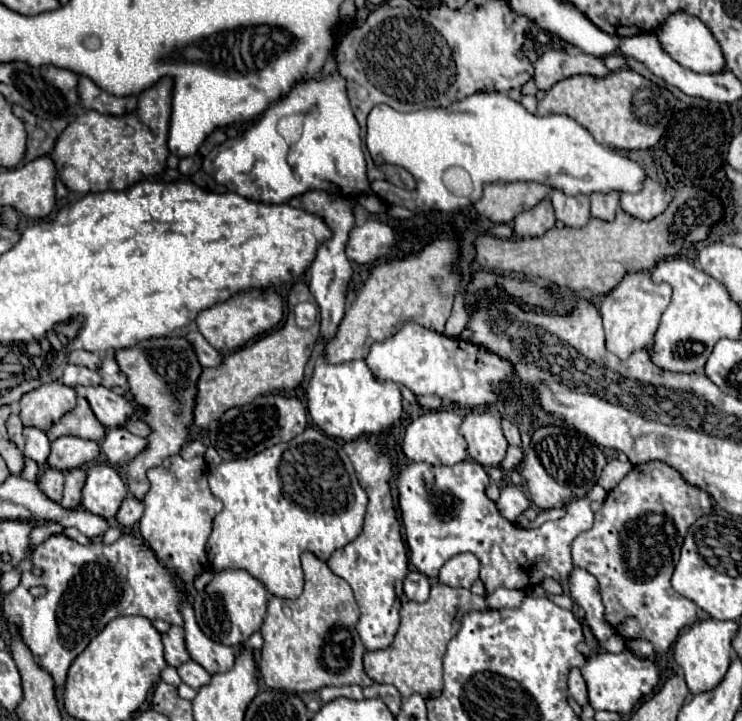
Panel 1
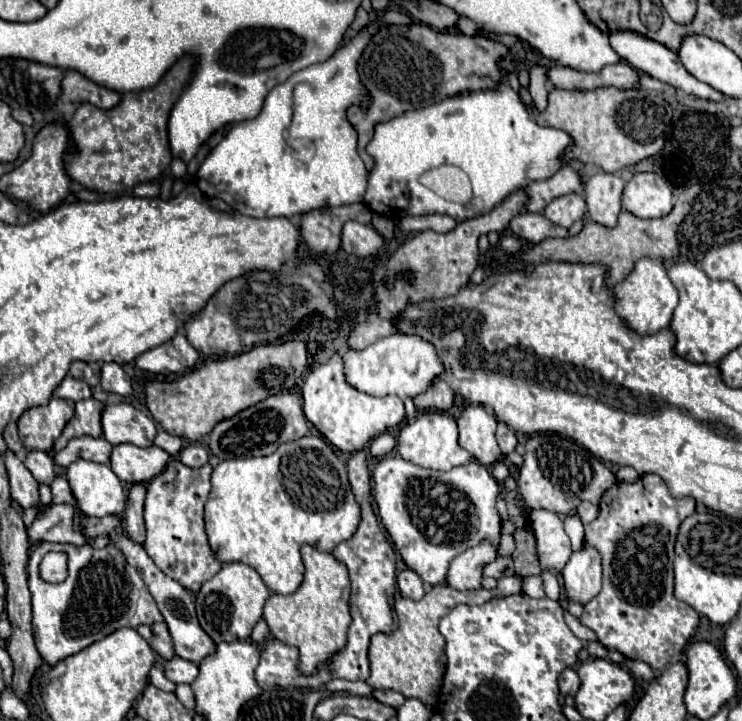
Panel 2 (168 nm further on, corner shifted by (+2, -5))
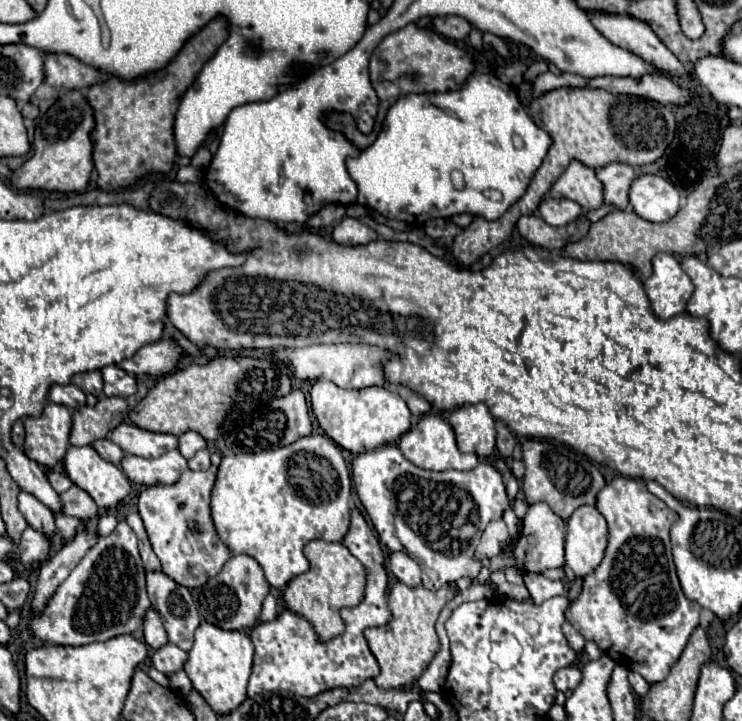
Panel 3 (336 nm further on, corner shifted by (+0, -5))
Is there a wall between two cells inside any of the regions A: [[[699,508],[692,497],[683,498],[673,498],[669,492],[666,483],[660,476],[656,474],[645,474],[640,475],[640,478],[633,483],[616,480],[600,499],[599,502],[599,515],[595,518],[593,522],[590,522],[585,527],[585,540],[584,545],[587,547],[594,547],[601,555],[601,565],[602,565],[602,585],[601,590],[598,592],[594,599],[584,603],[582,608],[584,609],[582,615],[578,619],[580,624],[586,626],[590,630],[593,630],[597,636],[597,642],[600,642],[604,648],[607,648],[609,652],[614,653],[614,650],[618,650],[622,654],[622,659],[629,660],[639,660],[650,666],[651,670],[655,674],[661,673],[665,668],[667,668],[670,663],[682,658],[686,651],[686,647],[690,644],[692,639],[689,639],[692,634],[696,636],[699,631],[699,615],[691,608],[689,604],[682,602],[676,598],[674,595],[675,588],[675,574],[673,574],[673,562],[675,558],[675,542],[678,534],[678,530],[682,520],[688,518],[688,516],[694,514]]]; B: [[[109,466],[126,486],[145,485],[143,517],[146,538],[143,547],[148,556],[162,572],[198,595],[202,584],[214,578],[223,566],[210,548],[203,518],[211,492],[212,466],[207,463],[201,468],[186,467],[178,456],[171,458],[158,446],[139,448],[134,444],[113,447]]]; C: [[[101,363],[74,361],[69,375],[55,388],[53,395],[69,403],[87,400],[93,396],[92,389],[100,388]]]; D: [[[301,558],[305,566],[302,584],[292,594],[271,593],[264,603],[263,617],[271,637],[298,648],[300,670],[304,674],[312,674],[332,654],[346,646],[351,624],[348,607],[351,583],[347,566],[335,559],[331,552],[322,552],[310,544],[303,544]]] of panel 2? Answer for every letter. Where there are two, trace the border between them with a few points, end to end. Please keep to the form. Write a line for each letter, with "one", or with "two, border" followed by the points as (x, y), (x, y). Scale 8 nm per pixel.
A: one
B: two, border (171, 458), (160, 472), (144, 484)
C: two, border (68, 375), (82, 379), (91, 389)
D: one

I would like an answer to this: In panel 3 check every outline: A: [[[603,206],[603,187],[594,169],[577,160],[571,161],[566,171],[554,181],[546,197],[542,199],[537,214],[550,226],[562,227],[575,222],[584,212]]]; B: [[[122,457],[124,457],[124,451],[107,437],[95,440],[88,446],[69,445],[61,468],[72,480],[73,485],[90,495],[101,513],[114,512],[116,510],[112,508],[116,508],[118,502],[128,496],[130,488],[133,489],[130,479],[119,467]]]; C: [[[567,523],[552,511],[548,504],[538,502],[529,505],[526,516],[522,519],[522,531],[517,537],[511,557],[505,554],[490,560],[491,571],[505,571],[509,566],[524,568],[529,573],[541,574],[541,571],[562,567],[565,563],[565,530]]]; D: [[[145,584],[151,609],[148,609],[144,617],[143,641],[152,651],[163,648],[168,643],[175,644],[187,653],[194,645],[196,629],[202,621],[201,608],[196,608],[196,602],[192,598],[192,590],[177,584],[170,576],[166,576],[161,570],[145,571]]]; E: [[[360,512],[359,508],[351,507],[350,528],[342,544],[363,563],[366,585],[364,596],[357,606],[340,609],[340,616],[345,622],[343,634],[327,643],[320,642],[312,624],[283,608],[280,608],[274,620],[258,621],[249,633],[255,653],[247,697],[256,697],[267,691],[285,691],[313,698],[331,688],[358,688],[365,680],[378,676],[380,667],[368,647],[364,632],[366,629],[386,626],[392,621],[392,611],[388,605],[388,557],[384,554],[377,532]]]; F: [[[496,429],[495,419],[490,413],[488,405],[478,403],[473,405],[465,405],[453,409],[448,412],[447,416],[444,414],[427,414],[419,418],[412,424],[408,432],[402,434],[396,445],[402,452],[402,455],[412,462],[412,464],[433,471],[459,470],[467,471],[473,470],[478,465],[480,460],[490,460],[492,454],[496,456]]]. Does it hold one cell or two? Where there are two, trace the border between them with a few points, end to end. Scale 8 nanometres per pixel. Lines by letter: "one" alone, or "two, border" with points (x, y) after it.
A: two, border (547, 195), (552, 198), (567, 197), (573, 199), (584, 211)
B: two, border (91, 444), (104, 459), (118, 466)
C: one
D: two, border (151, 609), (160, 616), (169, 642)
E: one
F: two, border (446, 416), (445, 418), (453, 430), (457, 447), (461, 451), (473, 452), (480, 459)

